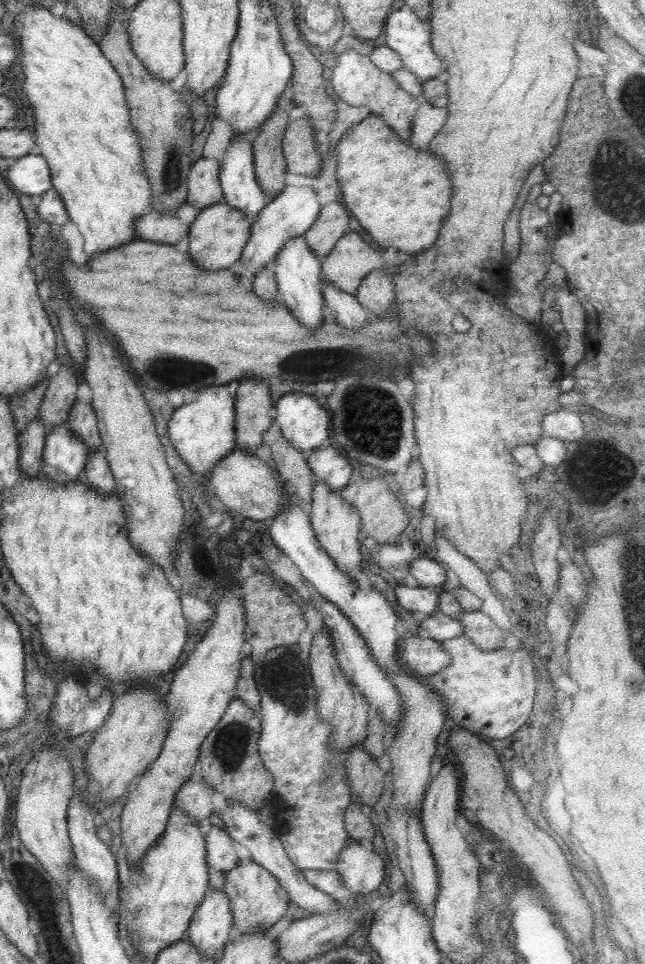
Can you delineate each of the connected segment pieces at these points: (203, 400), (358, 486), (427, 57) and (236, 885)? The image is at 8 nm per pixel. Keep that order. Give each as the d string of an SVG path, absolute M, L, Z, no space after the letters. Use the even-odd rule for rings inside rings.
M213 385L197 389L194 397L180 408L174 410L167 421L168 440L189 468L191 474L199 476L199 482L205 482L209 470L218 460L234 449L234 397L227 392L225 385Z
M383 475L371 480L357 480L352 484L347 484L339 490L340 497L350 504L358 512L359 528L361 538L371 537L376 544L383 544L393 540L409 522L409 511L403 504L401 498L394 493L391 482Z
M402 6L394 12L390 12L384 20L384 29L385 46L397 54L401 61L401 69L411 72L422 83L445 73L445 65L441 63L441 59L431 48L430 33L426 23L419 20L417 15L413 14L409 8Z
M239 860L235 868L228 870L222 890L231 907L232 924L241 932L240 934L250 934L273 926L285 916L289 903L277 880L252 860Z

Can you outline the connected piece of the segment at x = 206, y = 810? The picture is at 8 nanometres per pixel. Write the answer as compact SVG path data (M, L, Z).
M197 774L190 776L175 795L172 808L180 810L185 816L199 824L201 830L208 826L207 818L212 812L209 797L212 790Z

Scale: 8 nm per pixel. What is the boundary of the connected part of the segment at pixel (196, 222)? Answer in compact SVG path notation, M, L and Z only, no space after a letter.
M224 201L200 209L188 227L186 234L189 239L186 253L195 266L205 272L228 269L238 262L241 251L247 242L251 225L245 215L231 208Z

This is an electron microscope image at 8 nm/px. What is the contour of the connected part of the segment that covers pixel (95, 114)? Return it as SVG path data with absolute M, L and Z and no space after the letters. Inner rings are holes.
M26 3L24 7L25 10L18 13L14 18L12 36L14 36L16 42L18 42L16 44L18 48L17 60L19 60L19 68L21 68L21 72L23 72L21 92L23 92L25 100L27 100L27 104L31 106L31 112L33 112L31 118L33 118L33 122L37 122L37 124L33 124L33 128L31 128L32 135L34 136L34 150L46 160L50 174L50 187L61 197L68 220L73 222L73 225L75 225L75 228L77 228L83 238L82 249L85 250L85 254L90 257L91 252L98 253L99 251L104 251L108 248L128 243L131 239L135 239L135 217L150 208L151 190L146 176L141 170L139 139L129 122L128 108L126 100L124 99L121 80L112 67L112 64L101 54L98 44L93 42L93 39L87 36L81 27L70 23L70 20L64 16L53 16L43 6L37 3Z

